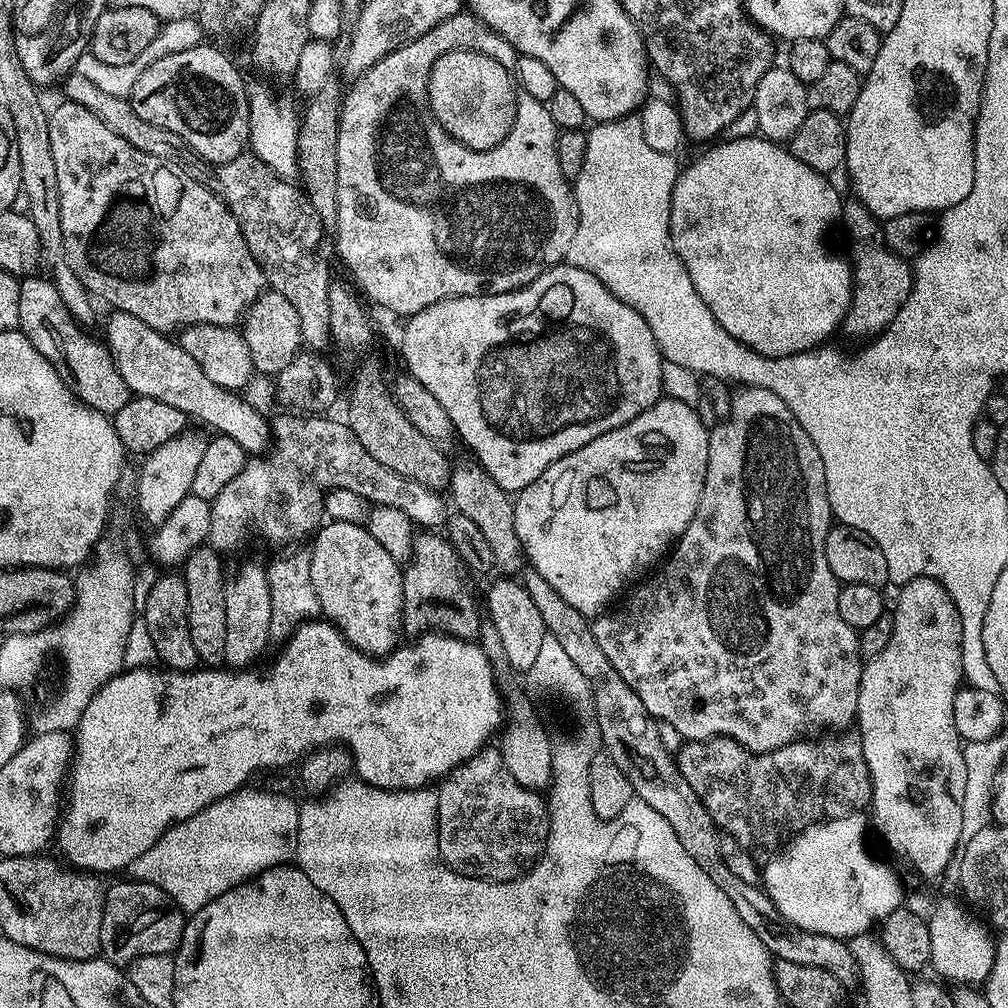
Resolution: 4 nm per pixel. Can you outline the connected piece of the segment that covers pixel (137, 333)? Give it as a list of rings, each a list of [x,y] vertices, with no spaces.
[[[113,311],[111,315],[108,320],[106,343],[129,393],[154,398],[158,402],[166,402],[166,406],[174,406],[174,410],[182,410],[186,418],[194,416],[202,420],[213,428],[211,430],[213,433],[234,438],[234,442],[238,442],[238,446],[242,446],[246,454],[258,454],[265,449],[270,438],[269,421],[267,419],[264,421],[263,414],[240,397],[243,395],[237,394],[233,389],[223,388],[210,382],[210,378],[206,378],[206,373],[202,371],[202,366],[198,366],[198,362],[194,362],[194,358],[190,358],[190,354],[186,354],[186,350],[182,350],[182,346],[171,335],[154,331],[142,322],[142,318],[134,318],[134,314]]]

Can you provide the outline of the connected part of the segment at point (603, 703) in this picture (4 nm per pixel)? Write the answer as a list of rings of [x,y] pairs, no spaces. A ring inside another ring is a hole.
[[[529,571],[527,576],[526,587],[530,598],[534,598],[534,606],[538,606],[542,614],[545,633],[558,638],[565,654],[574,661],[578,670],[582,670],[582,678],[586,678],[590,686],[591,715],[596,722],[596,731],[600,733],[600,744],[603,751],[608,752],[614,762],[618,762],[622,774],[630,778],[635,799],[646,802],[646,806],[658,810],[658,814],[670,822],[674,834],[678,834],[678,842],[682,842],[682,850],[686,850],[686,854],[690,854],[690,858],[694,858],[694,862],[698,862],[698,866],[702,866],[704,873],[714,881],[714,886],[718,886],[718,890],[730,898],[734,910],[738,910],[738,918],[742,918],[742,922],[746,922],[746,926],[758,934],[758,942],[766,946],[773,958],[794,962],[798,966],[818,966],[818,970],[826,970],[830,978],[838,981],[841,989],[856,988],[861,983],[860,972],[849,941],[830,938],[830,934],[814,934],[794,926],[782,918],[782,914],[778,914],[774,902],[763,887],[742,882],[742,878],[724,864],[716,849],[716,823],[710,818],[698,794],[690,790],[690,782],[682,778],[673,753],[668,753],[660,737],[661,725],[646,710],[646,706],[642,706],[642,698],[638,698],[638,694],[634,694],[626,682],[622,682],[622,674],[610,666],[606,654],[602,654],[598,642],[594,642],[594,630],[589,617],[571,608],[566,598],[562,598],[562,594],[558,594],[558,590],[554,590],[554,586],[550,586],[550,582],[543,580],[538,573]]]

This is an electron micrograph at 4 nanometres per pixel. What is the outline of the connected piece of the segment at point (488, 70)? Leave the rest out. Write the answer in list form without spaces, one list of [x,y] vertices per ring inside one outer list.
[[[448,51],[436,57],[427,84],[428,106],[441,131],[475,152],[492,149],[508,136],[517,114],[516,84],[511,71],[477,51]]]

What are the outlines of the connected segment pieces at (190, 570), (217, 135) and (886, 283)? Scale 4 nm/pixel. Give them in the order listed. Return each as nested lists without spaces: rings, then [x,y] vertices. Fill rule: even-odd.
[[[201,546],[182,565],[188,599],[190,638],[194,642],[200,664],[208,670],[219,669],[226,658],[226,579],[224,580],[224,568],[219,559],[221,557],[211,547]]]
[[[201,42],[197,48],[182,50],[166,58],[158,58],[134,82],[130,97],[134,114],[178,134],[211,164],[230,162],[241,155],[248,144],[248,109],[250,99],[244,80],[232,60],[224,52]]]
[[[845,199],[840,210],[839,223],[852,239],[852,301],[844,315],[842,332],[848,336],[875,338],[888,327],[906,302],[912,289],[913,265],[894,254],[884,245],[884,230],[881,221],[859,200]]]

